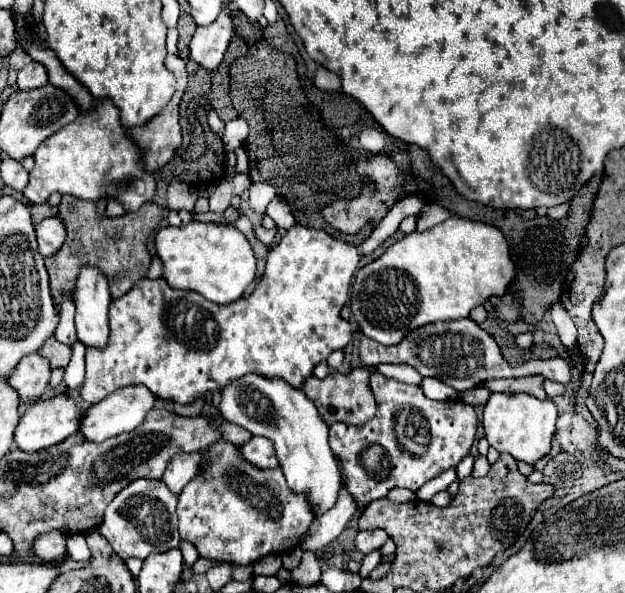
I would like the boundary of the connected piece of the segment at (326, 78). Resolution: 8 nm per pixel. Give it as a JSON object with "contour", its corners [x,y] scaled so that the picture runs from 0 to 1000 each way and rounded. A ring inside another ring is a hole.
{"contour":[[[512,110],[512,113],[506,116],[506,123],[502,123],[502,143],[506,143],[509,150],[541,153],[541,150],[544,150],[544,130]]]}

